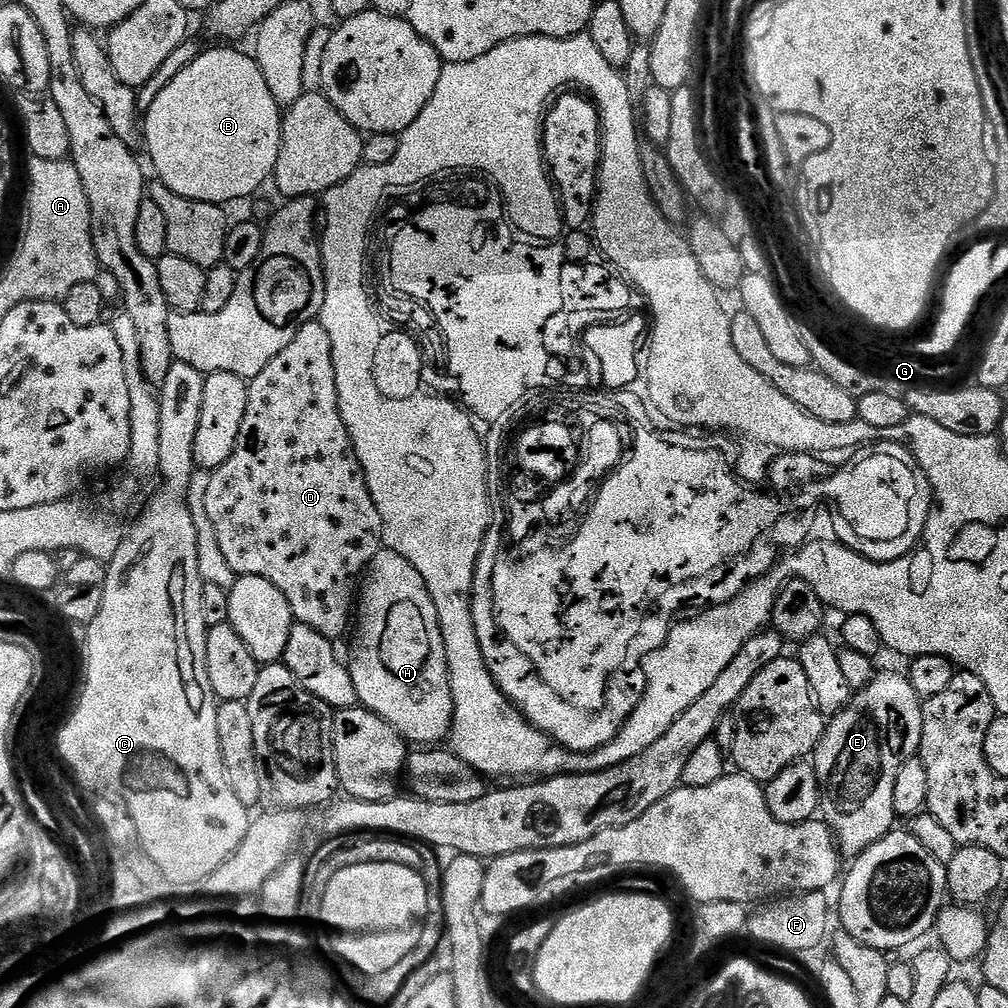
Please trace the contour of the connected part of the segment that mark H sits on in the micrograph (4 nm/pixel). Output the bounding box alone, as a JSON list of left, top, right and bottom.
[347,547,454,746]

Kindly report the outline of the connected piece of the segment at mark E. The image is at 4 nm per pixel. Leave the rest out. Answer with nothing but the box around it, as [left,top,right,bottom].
[810,671,923,857]

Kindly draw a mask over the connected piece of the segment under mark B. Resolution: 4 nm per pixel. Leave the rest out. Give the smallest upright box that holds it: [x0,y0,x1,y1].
[142,46,282,206]

